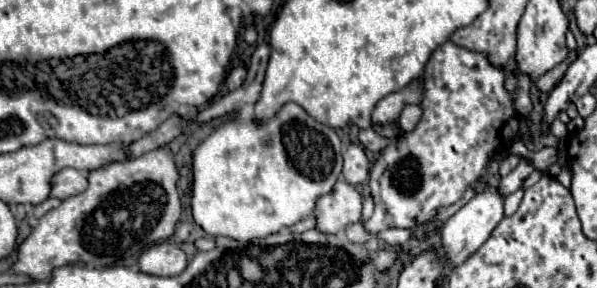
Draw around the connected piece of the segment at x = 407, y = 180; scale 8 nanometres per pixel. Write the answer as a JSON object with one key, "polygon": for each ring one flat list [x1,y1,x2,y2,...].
{"polygon":[[447,41,441,47,437,47,433,55,429,57,423,79,425,79,423,83,425,97,421,103,423,119,419,121,413,133,399,135,399,139,381,153,379,163,385,169,371,171,369,187,375,199,375,211,367,221,363,221,363,227,367,233,381,233,389,227,417,227,415,235,423,239,425,231,441,227,443,223,435,223,429,227,419,227,419,223,427,215,433,215,437,207,457,203,469,187,473,187,475,191,481,191,485,187,485,183,481,181,481,175,485,173,489,157,501,147,501,143,503,147,511,143,519,129,519,117,513,107,513,93,509,93,503,87,505,73,503,69,493,67,483,53,475,53]]}

